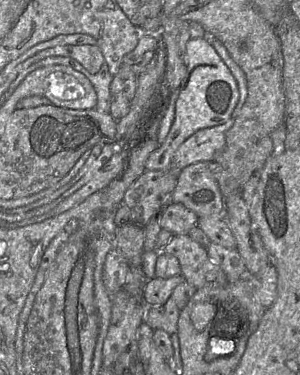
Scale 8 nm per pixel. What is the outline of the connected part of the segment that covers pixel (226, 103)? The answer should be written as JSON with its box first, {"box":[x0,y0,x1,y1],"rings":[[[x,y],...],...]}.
{"box":[145,35,237,171],"rings":[[[207,35],[190,38],[185,50],[186,76],[175,103],[175,117],[165,141],[148,157],[145,168],[153,171],[173,169],[175,152],[196,131],[225,123],[237,102],[237,85],[231,72],[213,48]]]}

